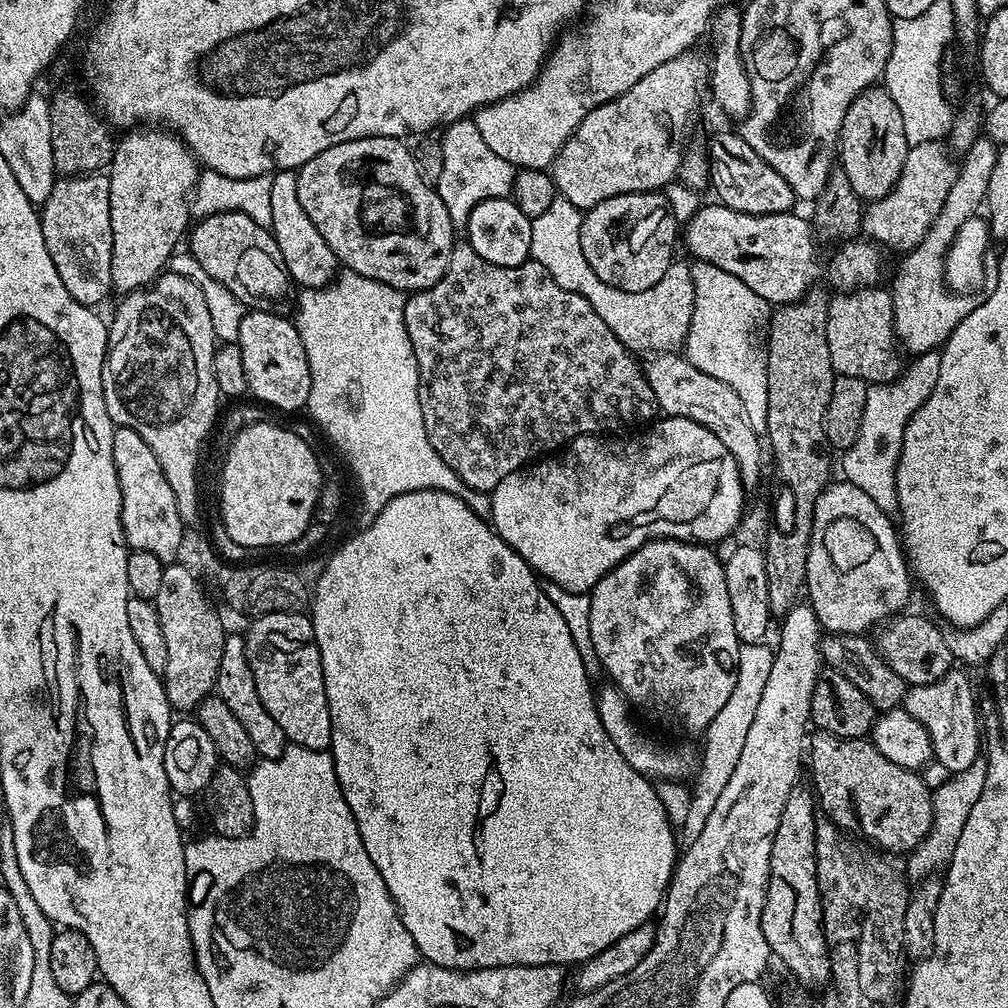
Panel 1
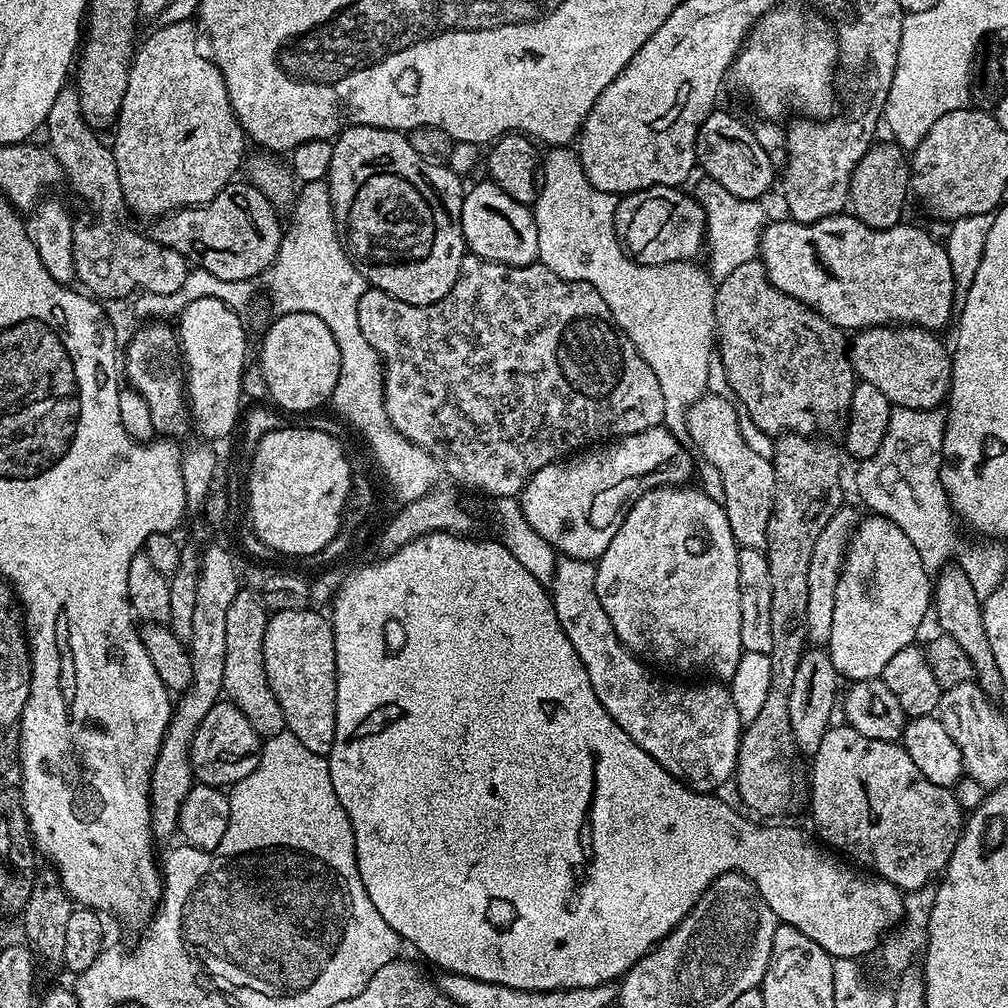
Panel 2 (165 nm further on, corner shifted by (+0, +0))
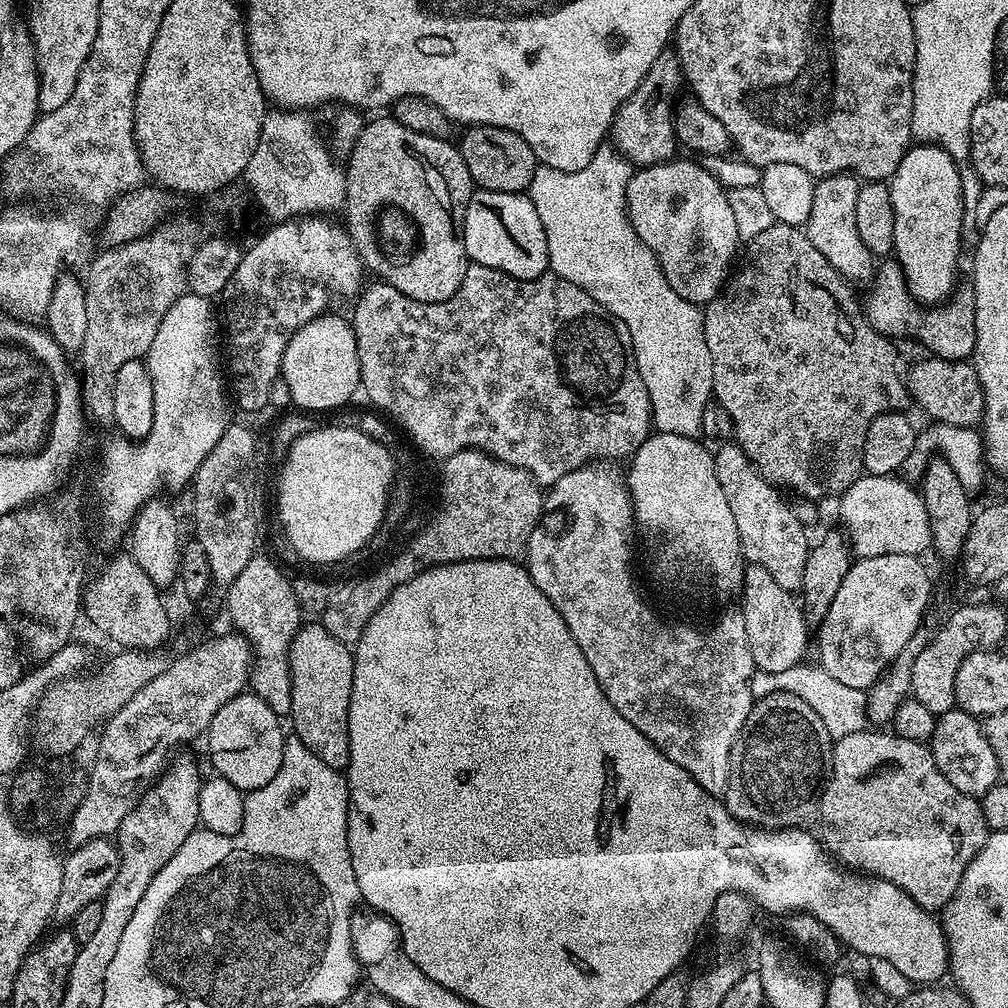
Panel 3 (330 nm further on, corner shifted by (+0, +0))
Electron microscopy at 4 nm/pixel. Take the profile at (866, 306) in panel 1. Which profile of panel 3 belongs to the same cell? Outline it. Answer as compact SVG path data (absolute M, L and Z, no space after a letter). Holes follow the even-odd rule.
M927 359L918 361L909 372L906 372L909 397L929 416L929 421L959 428L976 428L984 419L984 391L978 382L976 369L968 360Z

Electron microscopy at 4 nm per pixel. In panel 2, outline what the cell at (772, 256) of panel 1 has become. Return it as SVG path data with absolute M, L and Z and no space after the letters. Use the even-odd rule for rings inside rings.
M841 214L822 218L818 222L803 224L791 218L783 218L765 223L764 232L760 236L759 259L764 261L764 269L768 272L770 282L782 294L790 294L790 298L798 298L807 308L812 308L826 322L830 322L841 330L859 330L861 328L878 328L881 326L911 326L914 328L927 328L929 330L941 330L948 324L948 319L953 319L954 305L956 304L956 291L954 290L954 274L950 274L950 258L948 251L944 249L943 243L935 240L928 232L923 232L920 228L915 228L912 224L901 222L893 228L871 228L866 226L857 216L851 214Z

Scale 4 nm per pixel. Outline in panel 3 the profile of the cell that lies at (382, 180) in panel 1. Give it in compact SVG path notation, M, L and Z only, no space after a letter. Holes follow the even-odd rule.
M384 114L381 120L369 119L365 123L363 130L358 134L358 138L352 143L352 152L346 159L346 198L342 209L343 219L346 227L352 233L352 241L356 244L356 249L360 251L360 256L364 260L364 267L373 277L379 278L383 283L394 286L402 294L414 298L418 302L442 302L450 298L462 286L462 278L466 274L469 266L469 258L464 245L464 215L466 206L470 202L474 191L474 185L470 178L470 170L466 170L466 162L462 162L462 154L458 151L457 145L451 139L438 139L427 137L426 134L414 134L414 130L406 130L402 122L393 120L391 115Z

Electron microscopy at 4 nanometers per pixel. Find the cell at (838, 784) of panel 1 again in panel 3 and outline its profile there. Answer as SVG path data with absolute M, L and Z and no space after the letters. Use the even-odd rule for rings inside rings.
M865 730L854 734L846 734L846 738L833 743L832 770L828 774L828 783L824 786L824 793L820 795L819 823L822 822L828 827L828 832L832 835L833 849L831 848L831 851L841 865L852 870L859 870L869 876L877 876L886 882L894 882L894 886L906 890L906 894L910 894L910 898L914 898L914 902L918 902L918 906L922 906L927 912L939 913L952 901L958 890L958 884L962 882L962 874L966 874L966 866L970 866L970 862L978 855L982 846L988 840L990 829L986 818L982 814L982 806L977 797L962 794L962 790L958 790L951 784L947 780L946 774L942 774L942 770L938 770L938 762L934 762L934 754L927 743L902 738L888 730L872 731L876 732Z

